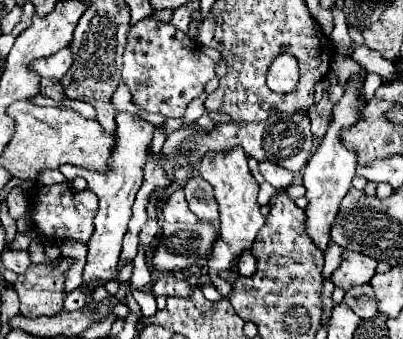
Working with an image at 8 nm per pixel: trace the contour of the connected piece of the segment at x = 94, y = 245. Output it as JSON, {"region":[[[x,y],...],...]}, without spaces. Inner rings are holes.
{"region":[[[116,114],[116,124],[118,124],[118,128],[116,128],[118,140],[116,140],[116,148],[110,158],[110,166],[112,166],[110,170],[99,172],[69,164],[58,168],[68,182],[78,176],[84,178],[88,182],[88,190],[92,190],[100,198],[100,208],[94,218],[96,230],[88,242],[88,256],[86,256],[86,266],[84,266],[82,292],[86,294],[86,304],[92,304],[90,296],[94,294],[98,284],[106,284],[106,282],[114,280],[116,266],[118,266],[118,260],[122,254],[122,238],[126,234],[128,220],[132,216],[132,204],[134,204],[138,188],[142,186],[142,166],[146,160],[146,148],[150,146],[152,132],[154,132],[154,124],[150,124],[144,118],[134,116],[134,114]],[[94,280],[98,280],[98,284],[92,284]]]}

